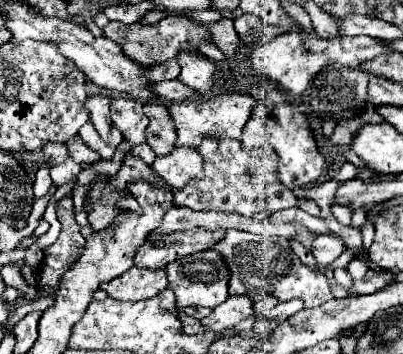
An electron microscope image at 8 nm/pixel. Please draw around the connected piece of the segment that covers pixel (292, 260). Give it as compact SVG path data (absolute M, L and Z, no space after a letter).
M228 229L226 237L214 243L210 249L220 253L222 259L226 261L226 267L230 271L230 283L228 283L230 295L246 295L252 303L258 303L266 295L272 295L278 301L288 301L288 299L298 297L304 301L304 307L318 307L332 299L328 279L322 273L308 269L294 255L286 239L268 241L254 233L246 233L240 229Z

